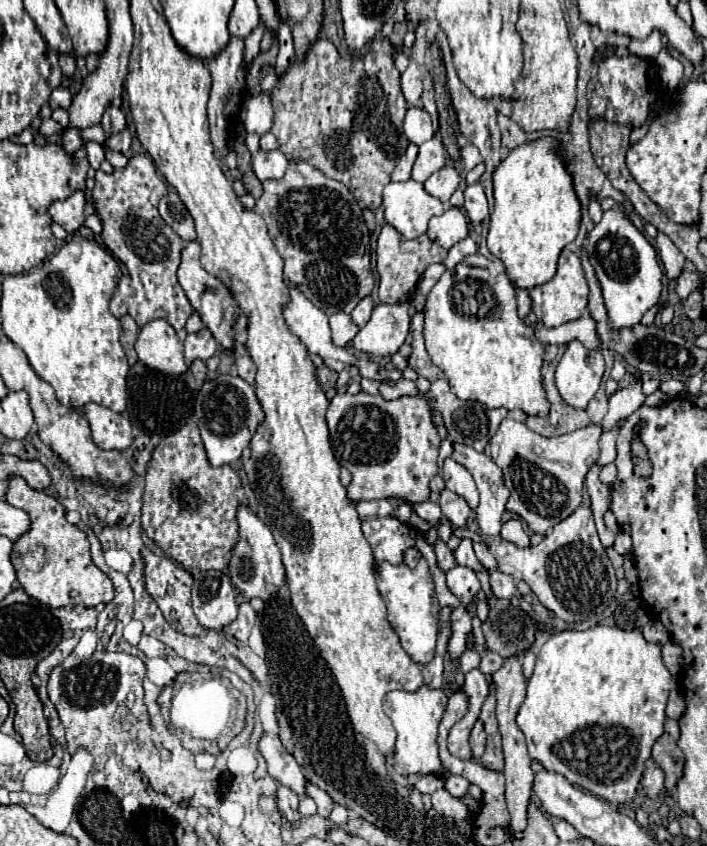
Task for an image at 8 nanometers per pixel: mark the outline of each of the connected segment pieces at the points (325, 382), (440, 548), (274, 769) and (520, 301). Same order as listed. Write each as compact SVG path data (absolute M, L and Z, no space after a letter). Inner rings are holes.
M321 365L321 367L315 369L315 377L317 377L317 381L319 381L319 385L321 385L323 391L329 391L333 387L333 383L337 381L337 373L331 371L331 369L327 369L325 365Z
M437 539L435 543L433 543L433 549L435 549L435 555L437 555L437 565L441 567L441 571L449 571L449 569L453 569L455 565L457 565L457 561L455 561L455 555L453 555L453 551L447 547L447 543L445 541L441 541L441 539Z
M267 735L259 739L259 753L265 757L269 775L279 781L281 785L287 785L297 795L305 795L305 777L293 755L281 745L277 735Z
M517 291L517 313L521 317L521 321L527 323L527 315L531 311L531 297L527 291Z

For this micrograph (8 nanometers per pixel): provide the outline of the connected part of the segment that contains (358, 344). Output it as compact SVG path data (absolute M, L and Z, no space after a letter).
M379 303L373 309L369 323L353 339L353 347L375 357L391 357L397 353L411 327L411 315L407 309L409 303Z

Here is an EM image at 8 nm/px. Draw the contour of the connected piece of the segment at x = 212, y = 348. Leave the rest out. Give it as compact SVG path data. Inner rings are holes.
M201 327L197 333L189 333L187 339L183 341L183 345L185 345L185 359L189 363L195 359L207 361L217 351L217 341L213 339L213 335L209 333L207 327Z

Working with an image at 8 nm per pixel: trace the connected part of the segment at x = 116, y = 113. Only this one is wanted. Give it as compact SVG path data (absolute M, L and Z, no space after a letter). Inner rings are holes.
M107 107L105 113L103 113L101 127L105 129L107 137L113 135L113 133L119 133L119 131L125 129L125 115L117 107Z

